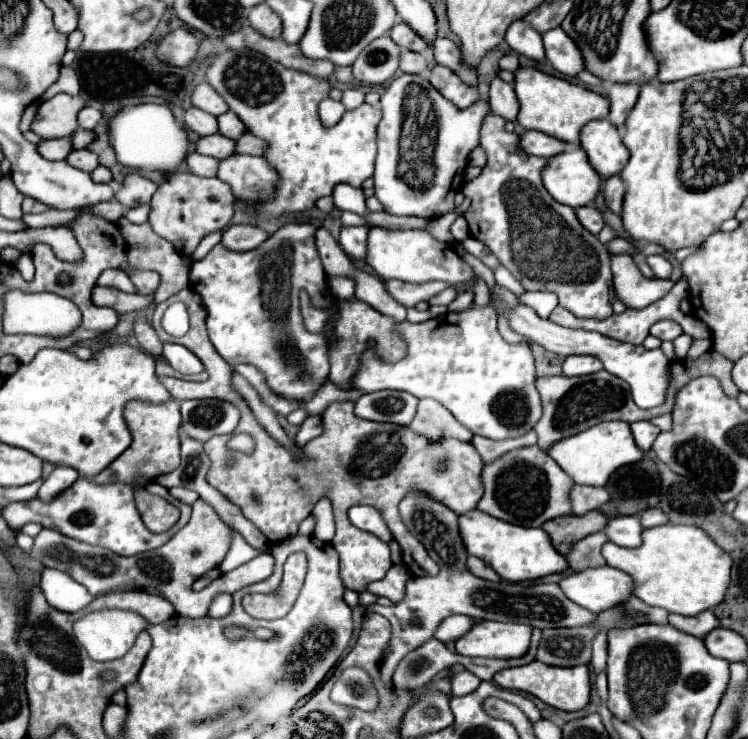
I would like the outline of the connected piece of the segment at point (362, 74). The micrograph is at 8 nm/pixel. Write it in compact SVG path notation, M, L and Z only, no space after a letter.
M383 35L371 41L353 63L353 77L361 83L381 85L397 73L399 45L391 41L389 35Z

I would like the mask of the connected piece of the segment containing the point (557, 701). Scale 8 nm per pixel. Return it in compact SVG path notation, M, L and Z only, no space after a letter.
M531 661L529 665L523 667L513 667L513 669L503 669L499 671L493 681L503 687L503 689L515 689L515 691L525 691L529 695L535 695L543 703L563 709L563 711L579 711L589 703L589 669L587 665L577 665L577 667L551 667L543 665L541 661Z

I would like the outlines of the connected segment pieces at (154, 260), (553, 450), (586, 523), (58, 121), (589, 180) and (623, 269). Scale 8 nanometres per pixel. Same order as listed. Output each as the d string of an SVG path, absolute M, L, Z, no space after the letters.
M119 219L117 225L119 225L123 239L129 245L129 255L127 255L129 257L129 261L127 261L129 269L133 269L133 271L157 271L161 275L161 283L157 287L155 303L169 299L171 295L179 293L183 287L189 285L189 267L183 265L181 255L175 251L175 247L171 247L171 243L167 243L167 239L163 239L163 237L155 235L155 231L151 231L149 223L135 225L135 223L129 223L127 219Z
M607 421L599 423L587 431L581 431L579 435L567 437L559 443L553 443L547 449L547 455L579 485L597 485L603 487L609 479L609 475L627 463L635 463L643 457L643 451L635 445L629 423L623 421Z
M591 511L587 515L563 515L563 517L551 519L543 523L543 529L551 537L553 547L561 555L567 555L567 551L577 539L583 539L595 531L603 531L605 525L607 525L605 515L599 511Z
M59 93L53 99L39 105L31 131L43 139L71 137L71 133L79 127L77 125L79 109L83 109L83 101L79 97Z
M583 149L553 155L543 167L543 185L555 201L571 207L589 205L601 189L601 179L587 161Z
M613 255L611 269L613 269L615 295L625 303L625 307L631 309L649 307L651 303L663 299L663 295L667 295L675 285L675 281L671 279L643 277L629 255Z

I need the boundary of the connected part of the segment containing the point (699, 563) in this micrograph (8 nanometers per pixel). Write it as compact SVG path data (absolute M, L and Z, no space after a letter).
M665 523L655 529L645 529L643 543L635 549L607 541L603 545L603 557L607 565L635 579L635 597L651 607L679 615L697 615L719 605L731 579L731 557L705 531L693 525Z

